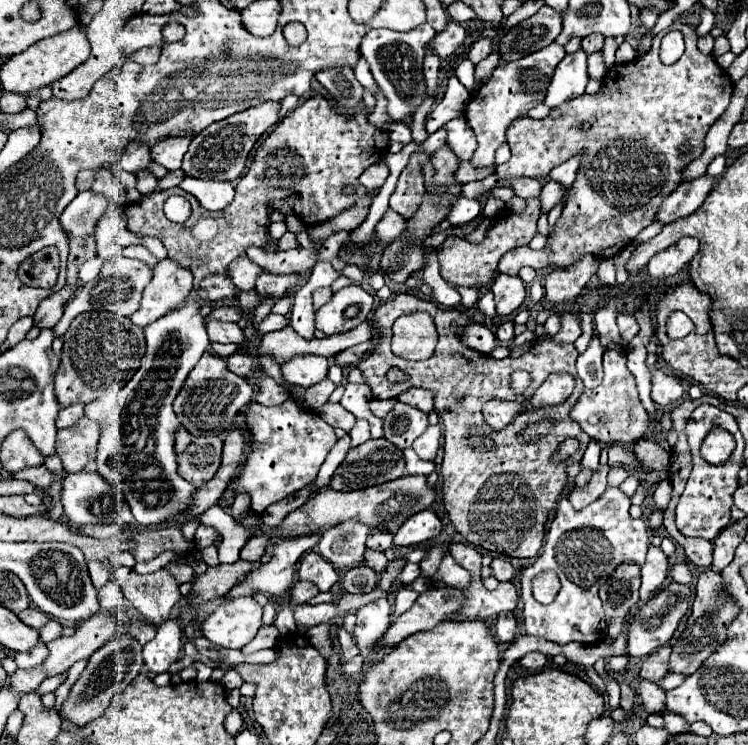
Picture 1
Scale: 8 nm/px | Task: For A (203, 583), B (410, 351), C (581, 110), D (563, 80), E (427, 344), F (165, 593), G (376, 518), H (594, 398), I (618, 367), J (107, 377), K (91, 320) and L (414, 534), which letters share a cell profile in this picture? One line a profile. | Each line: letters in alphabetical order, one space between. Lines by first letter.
A
B E
C
D
F
G
H I
J K
L

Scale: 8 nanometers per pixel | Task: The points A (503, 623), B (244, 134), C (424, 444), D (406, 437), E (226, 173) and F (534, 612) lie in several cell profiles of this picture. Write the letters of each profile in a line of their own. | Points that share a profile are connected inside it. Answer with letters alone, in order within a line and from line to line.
A
B E
C
D
F

